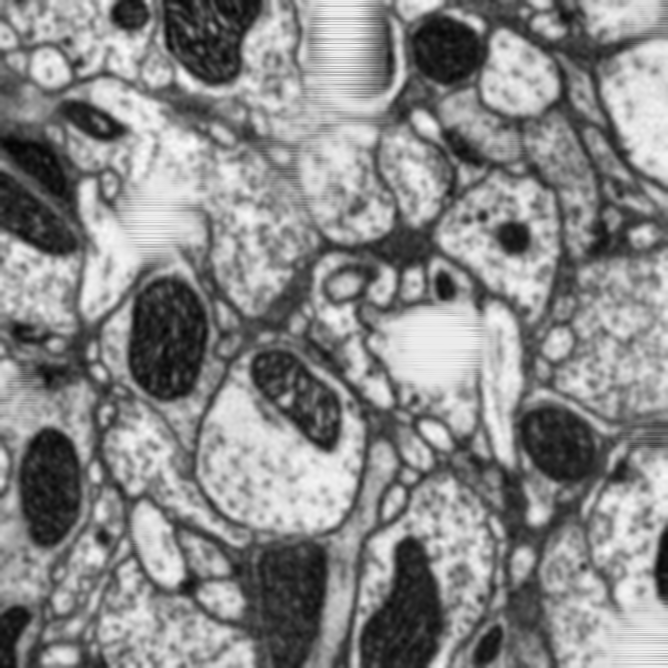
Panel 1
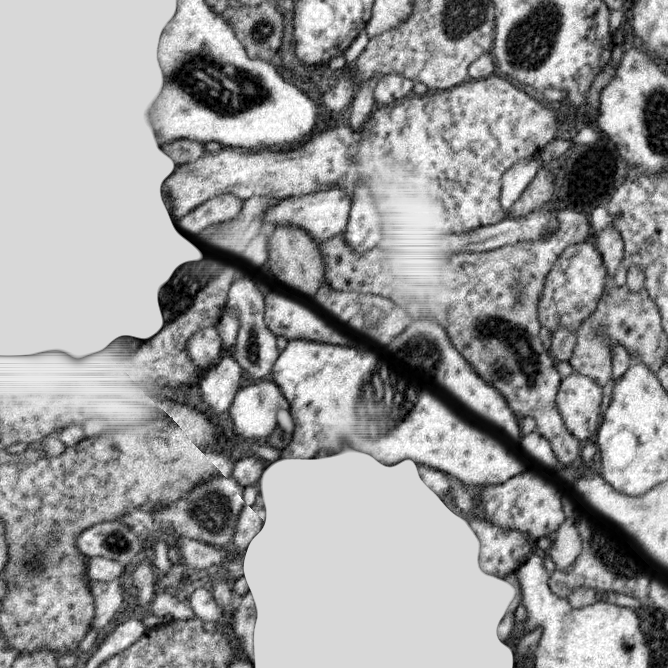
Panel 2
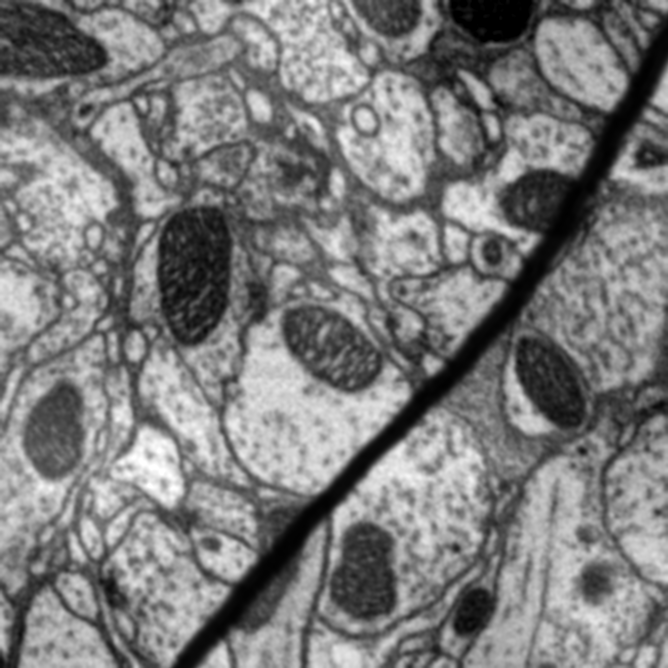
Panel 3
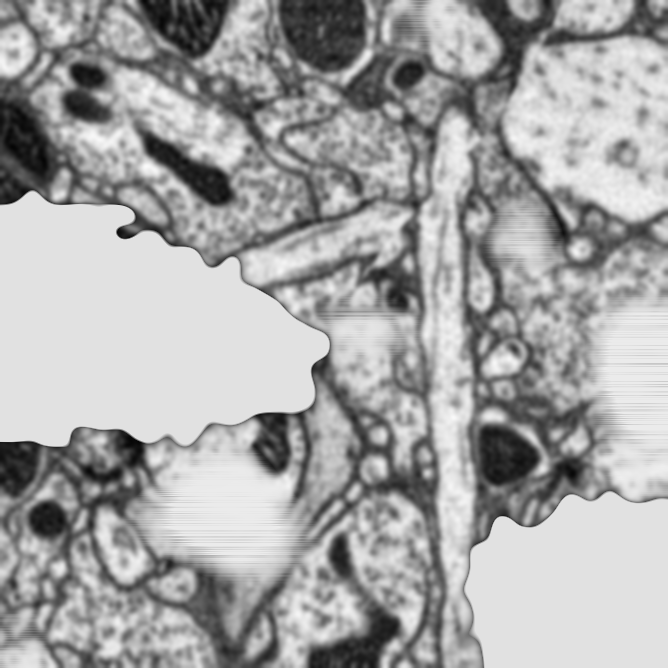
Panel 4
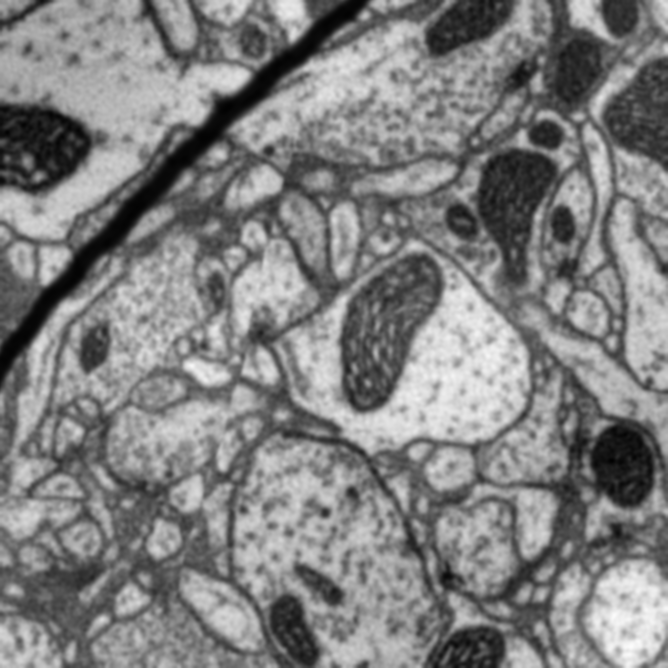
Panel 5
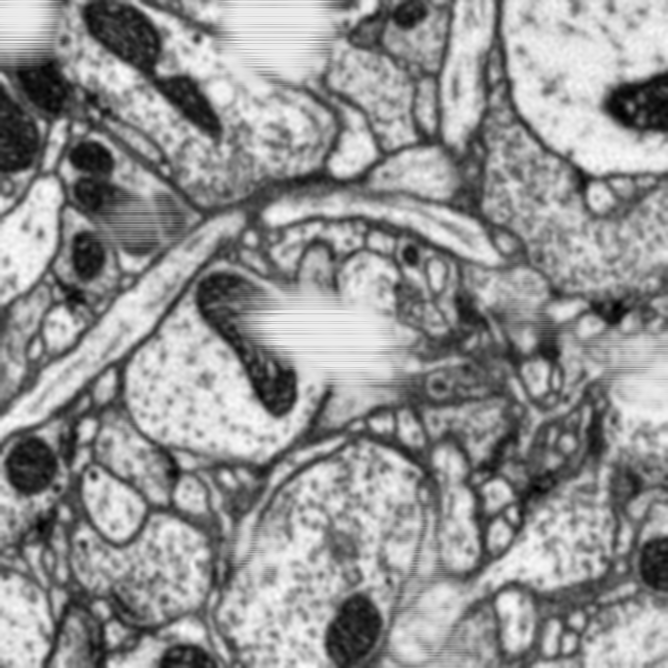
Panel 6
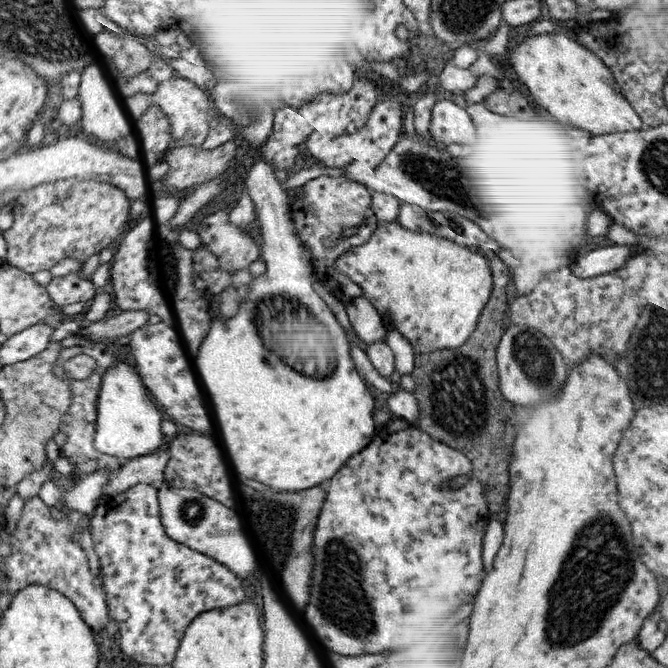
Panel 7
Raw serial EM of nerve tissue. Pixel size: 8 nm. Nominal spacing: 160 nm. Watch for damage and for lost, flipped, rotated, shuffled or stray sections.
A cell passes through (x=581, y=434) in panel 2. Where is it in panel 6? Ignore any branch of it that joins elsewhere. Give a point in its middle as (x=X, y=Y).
(x=63, y=324)

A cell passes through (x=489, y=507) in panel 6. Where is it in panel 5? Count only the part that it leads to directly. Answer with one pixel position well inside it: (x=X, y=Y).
(x=167, y=539)

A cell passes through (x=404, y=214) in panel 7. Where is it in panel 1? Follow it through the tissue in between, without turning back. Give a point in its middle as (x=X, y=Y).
(x=448, y=289)

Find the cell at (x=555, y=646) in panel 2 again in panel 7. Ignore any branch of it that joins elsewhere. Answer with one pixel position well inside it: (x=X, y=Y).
(x=41, y=648)

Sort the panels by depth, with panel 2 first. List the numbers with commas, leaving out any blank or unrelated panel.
2, 5, 6, 4, 1, 3, 7

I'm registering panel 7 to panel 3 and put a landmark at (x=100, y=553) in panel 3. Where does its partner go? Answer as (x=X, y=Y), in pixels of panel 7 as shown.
(x=85, y=529)

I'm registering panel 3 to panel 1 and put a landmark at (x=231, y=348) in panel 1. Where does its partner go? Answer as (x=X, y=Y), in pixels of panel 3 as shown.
(x=249, y=290)

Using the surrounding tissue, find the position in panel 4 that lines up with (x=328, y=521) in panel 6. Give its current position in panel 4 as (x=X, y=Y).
(x=331, y=591)

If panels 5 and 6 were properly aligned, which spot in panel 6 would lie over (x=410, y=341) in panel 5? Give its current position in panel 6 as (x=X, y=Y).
(x=230, y=355)

